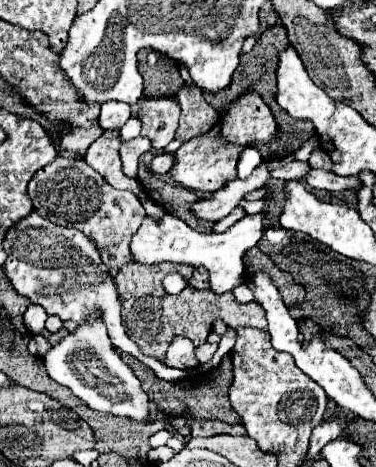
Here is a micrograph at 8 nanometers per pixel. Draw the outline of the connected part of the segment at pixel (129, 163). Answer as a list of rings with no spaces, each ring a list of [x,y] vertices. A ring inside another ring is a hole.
[[[145,137],[129,139],[121,145],[121,159],[123,159],[123,171],[127,177],[135,177],[138,173],[139,157],[143,153],[151,151],[151,143]]]

